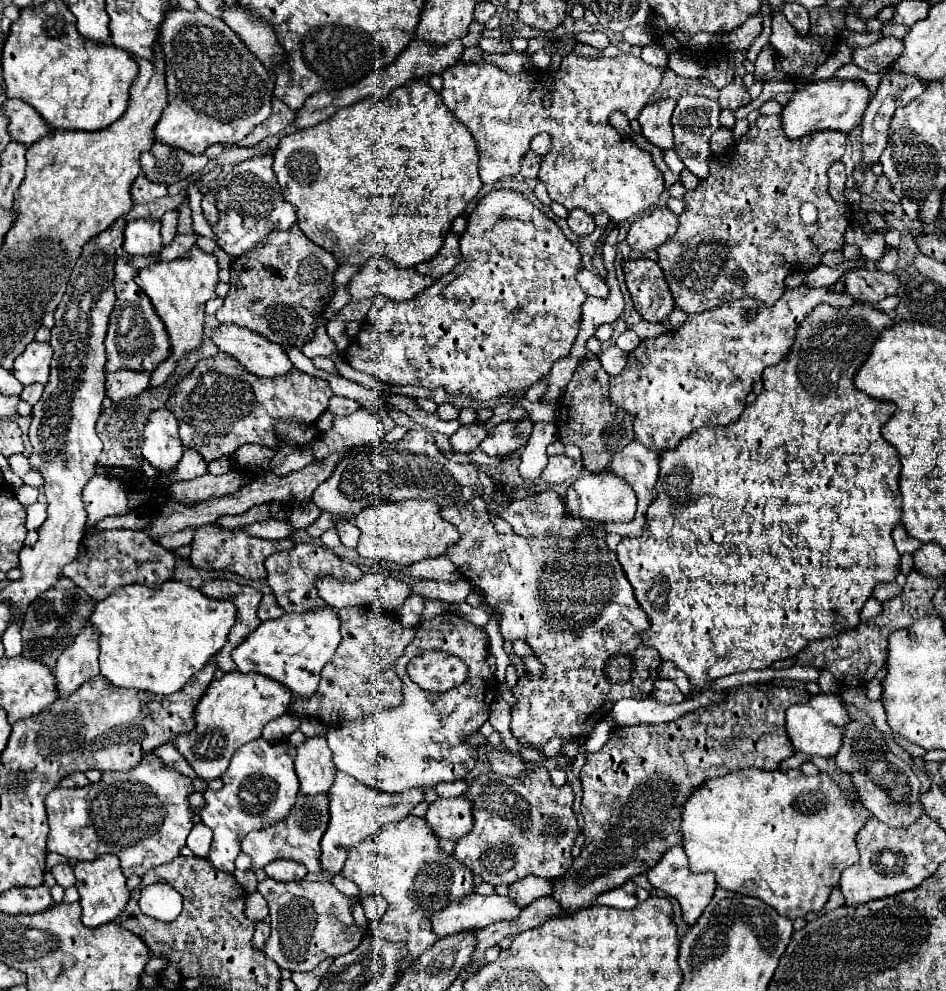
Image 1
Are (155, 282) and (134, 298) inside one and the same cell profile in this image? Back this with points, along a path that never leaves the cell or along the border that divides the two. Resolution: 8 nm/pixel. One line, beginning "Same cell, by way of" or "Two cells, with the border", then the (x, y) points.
Two cells, with the border (139, 270), (134, 275), (134, 281), (150, 298), (152, 307), (154, 307), (166, 328), (169, 341)

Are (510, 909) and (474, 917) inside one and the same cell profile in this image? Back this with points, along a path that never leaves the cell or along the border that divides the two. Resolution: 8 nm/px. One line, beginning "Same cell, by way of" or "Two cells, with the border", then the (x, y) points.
Same cell, by way of (492, 909)

